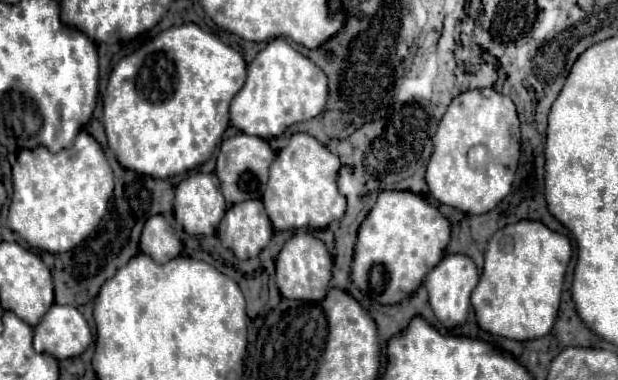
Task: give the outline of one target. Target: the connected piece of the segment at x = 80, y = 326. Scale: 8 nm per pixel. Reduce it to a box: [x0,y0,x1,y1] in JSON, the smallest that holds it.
[34,304,92,360]

